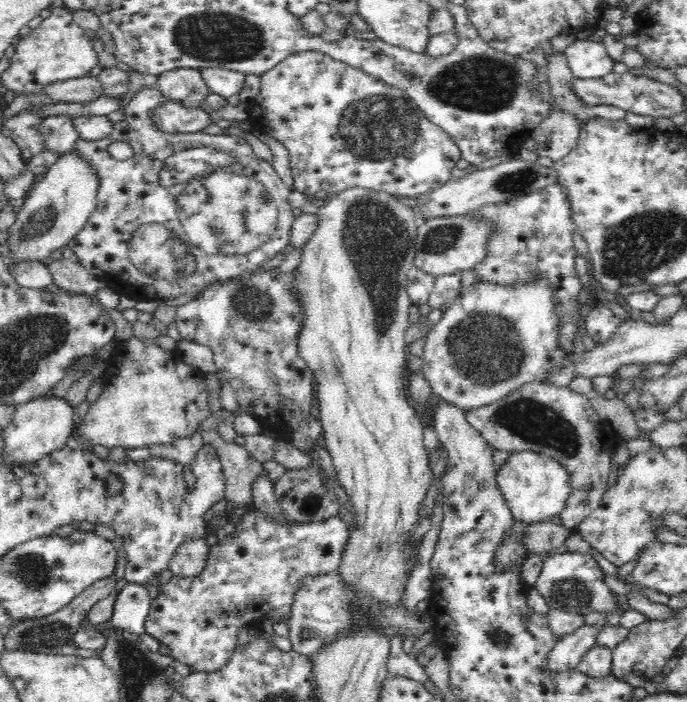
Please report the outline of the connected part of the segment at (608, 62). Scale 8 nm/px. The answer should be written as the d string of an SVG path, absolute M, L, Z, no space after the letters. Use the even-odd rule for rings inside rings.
M575 40L565 50L573 76L602 78L610 74L615 61L600 42Z

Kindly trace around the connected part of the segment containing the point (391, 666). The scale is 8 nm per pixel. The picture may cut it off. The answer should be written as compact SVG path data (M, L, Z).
M392 639L390 642L386 672L388 675L405 676L423 683L429 678L424 671L424 666L416 661L411 653L406 653L402 649L402 639Z

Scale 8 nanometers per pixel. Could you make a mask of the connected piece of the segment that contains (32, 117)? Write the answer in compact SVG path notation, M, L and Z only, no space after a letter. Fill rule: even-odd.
M24 112L6 120L2 134L10 137L22 149L23 157L28 161L44 150L42 137L38 133L41 121L44 120L37 114Z

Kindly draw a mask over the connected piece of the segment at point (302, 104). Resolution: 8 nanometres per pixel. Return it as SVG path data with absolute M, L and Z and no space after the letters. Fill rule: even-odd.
M306 50L293 53L283 62L273 66L268 72L261 75L261 88L259 93L248 102L249 118L253 127L264 131L276 140L279 140L288 149L290 168L293 174L294 186L298 192L314 195L319 190L340 192L352 186L366 186L374 190L385 190L402 198L418 198L420 195L435 191L450 181L450 172L456 168L461 158L459 146L450 138L440 126L428 121L428 118L419 110L418 105L404 94L401 88L390 86L379 78L358 70L355 66L324 53L324 51Z

